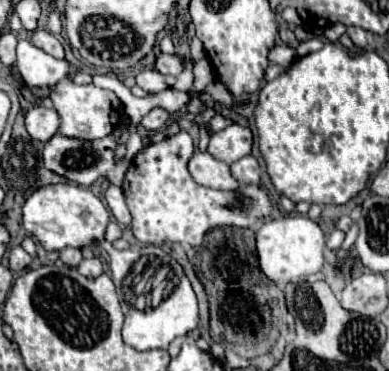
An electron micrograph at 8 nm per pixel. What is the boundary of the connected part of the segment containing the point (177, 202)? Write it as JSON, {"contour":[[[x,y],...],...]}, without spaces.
{"contour":[[[179,131],[173,137],[143,147],[131,161],[123,181],[123,193],[133,215],[133,235],[143,245],[179,243],[183,247],[199,247],[209,229],[225,225],[255,229],[271,215],[273,205],[259,185],[239,185],[235,191],[221,191],[195,183],[187,171],[191,155],[193,141],[189,133]]]}

